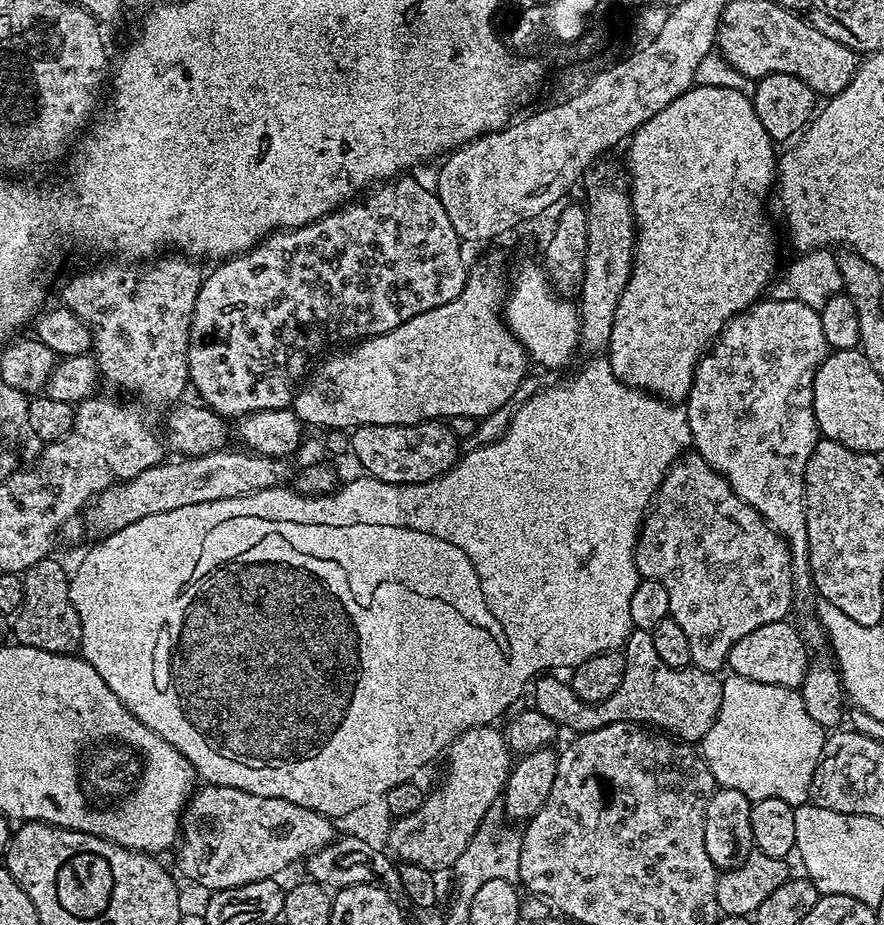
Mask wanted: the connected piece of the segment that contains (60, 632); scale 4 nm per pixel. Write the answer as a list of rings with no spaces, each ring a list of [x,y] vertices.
[[[49,558],[42,562],[34,562],[34,566],[22,573],[22,579],[22,606],[14,614],[15,643],[34,646],[34,650],[46,650],[59,656],[75,653],[80,646],[82,626],[78,610],[74,610],[70,602],[69,569],[64,569],[56,558]]]

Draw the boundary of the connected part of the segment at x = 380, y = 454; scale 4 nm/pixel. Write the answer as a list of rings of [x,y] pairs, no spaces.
[[[426,420],[423,424],[395,424],[378,426],[367,424],[353,428],[351,455],[365,468],[367,475],[387,484],[425,484],[455,466],[462,452],[461,441],[456,439],[447,423]]]

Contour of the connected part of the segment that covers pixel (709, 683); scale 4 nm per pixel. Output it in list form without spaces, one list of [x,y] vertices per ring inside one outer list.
[[[641,628],[630,633],[624,644],[623,653],[626,674],[622,678],[622,686],[618,686],[618,690],[614,690],[614,694],[610,694],[610,698],[606,698],[600,704],[585,704],[582,700],[569,699],[569,704],[564,708],[564,724],[572,731],[572,734],[593,732],[602,726],[610,726],[614,722],[626,722],[627,724],[651,726],[661,733],[685,742],[703,741],[710,726],[714,726],[716,715],[720,709],[722,702],[721,681],[713,673],[703,672],[701,668],[695,666],[686,668],[666,666],[666,662],[662,662],[662,658],[658,658],[658,654],[654,650],[652,633]]]

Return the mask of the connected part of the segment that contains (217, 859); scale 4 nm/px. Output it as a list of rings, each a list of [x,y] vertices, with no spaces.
[[[208,784],[200,787],[193,791],[184,810],[182,835],[178,840],[180,853],[176,860],[180,863],[181,877],[184,875],[186,879],[193,880],[212,892],[242,886],[246,882],[279,877],[279,872],[284,872],[291,864],[300,864],[305,858],[322,851],[338,836],[338,831],[327,815],[306,810],[306,806],[294,806],[294,802],[286,802],[282,798],[262,798],[258,794],[250,794],[246,790],[230,786]]]

